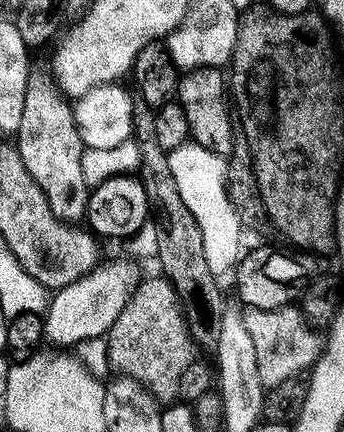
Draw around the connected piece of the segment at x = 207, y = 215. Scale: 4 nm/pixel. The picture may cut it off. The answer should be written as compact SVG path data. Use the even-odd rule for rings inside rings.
M185 141L173 152L169 152L168 158L172 177L176 177L176 189L188 209L192 211L195 221L201 227L221 227L224 231L230 229L230 223L226 219L237 219L240 211L232 202L231 192L226 192L228 187L228 175L226 179L225 154L210 151L204 145L193 141Z

